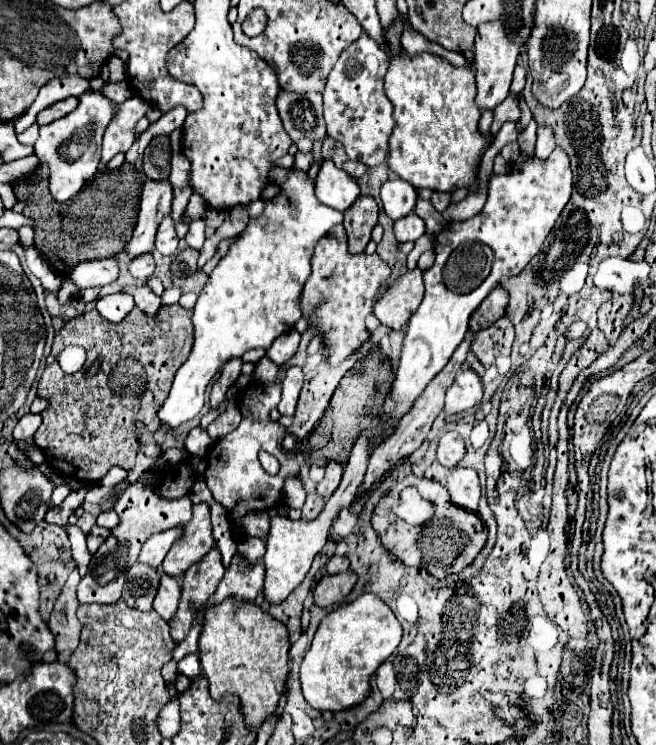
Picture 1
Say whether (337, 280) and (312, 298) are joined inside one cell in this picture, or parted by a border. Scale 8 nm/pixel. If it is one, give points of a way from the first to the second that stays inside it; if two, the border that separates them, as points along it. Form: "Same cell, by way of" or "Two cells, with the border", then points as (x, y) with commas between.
Same cell, by way of (316, 298)

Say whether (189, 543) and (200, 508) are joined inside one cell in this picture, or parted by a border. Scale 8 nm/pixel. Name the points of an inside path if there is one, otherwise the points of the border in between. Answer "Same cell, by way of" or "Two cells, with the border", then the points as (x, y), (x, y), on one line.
Same cell, by way of (188, 539)

